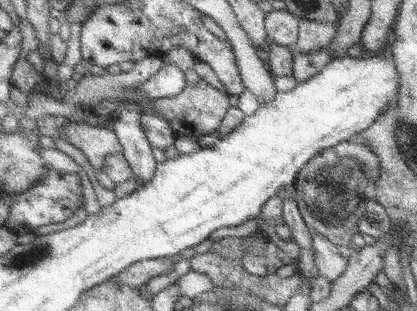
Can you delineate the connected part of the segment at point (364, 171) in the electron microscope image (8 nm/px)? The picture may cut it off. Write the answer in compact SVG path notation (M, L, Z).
M354 141L336 144L334 147L320 151L297 173L293 186L296 189L295 200L303 220L310 231L328 239L336 246L345 246L351 242L358 231L358 219L366 213L366 203L376 200L376 178L380 172L380 161L370 147Z

